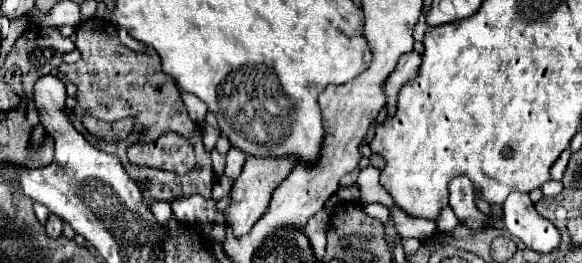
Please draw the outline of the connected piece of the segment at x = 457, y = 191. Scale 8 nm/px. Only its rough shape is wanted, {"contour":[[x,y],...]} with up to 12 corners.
{"contour":[[463,175],[449,183],[449,205],[471,231],[489,219],[477,209],[473,185]]}

